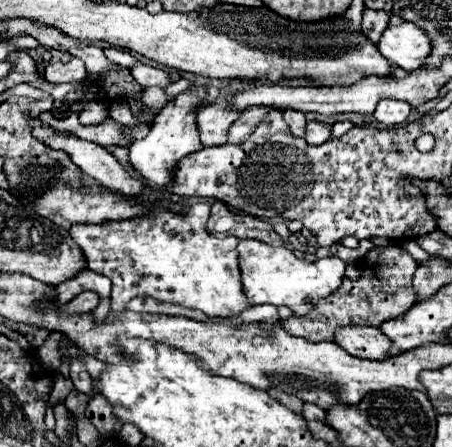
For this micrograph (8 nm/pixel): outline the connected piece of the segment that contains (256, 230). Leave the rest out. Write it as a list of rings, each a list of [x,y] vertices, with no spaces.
[[[223,201],[213,203],[207,229],[217,237],[235,235],[239,239],[259,239],[269,245],[283,245],[283,239],[275,233],[269,221],[231,211]]]

